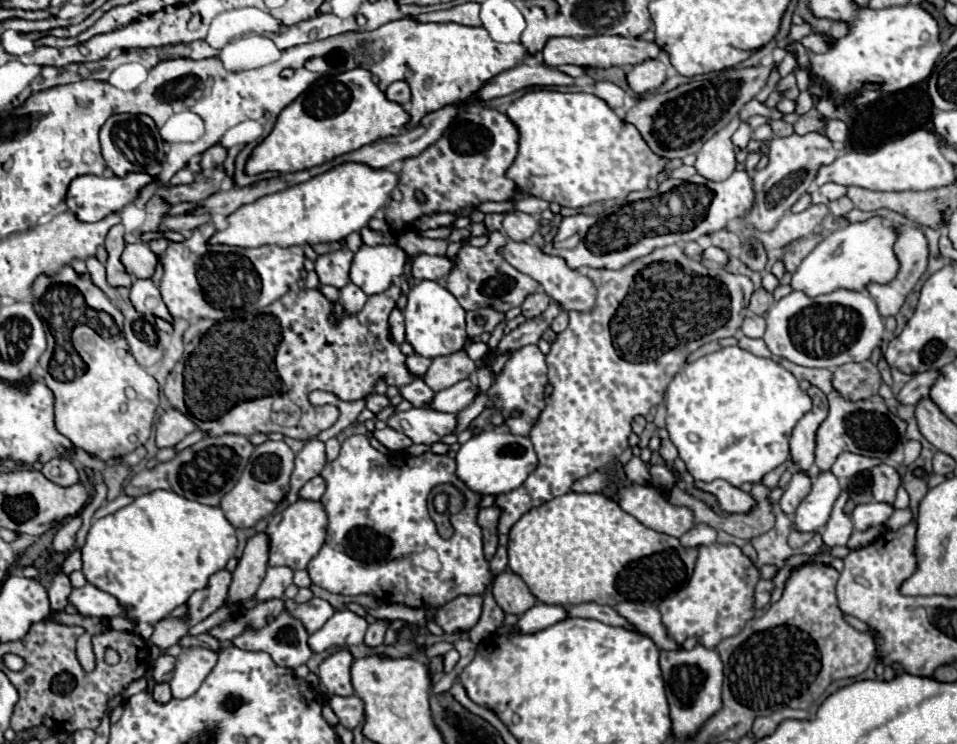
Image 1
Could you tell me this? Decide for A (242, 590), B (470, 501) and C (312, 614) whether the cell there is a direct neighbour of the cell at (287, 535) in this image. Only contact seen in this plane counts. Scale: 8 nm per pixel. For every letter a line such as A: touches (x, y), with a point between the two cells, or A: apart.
A: touches (268, 548)
B: touches (326, 533)
C: apart

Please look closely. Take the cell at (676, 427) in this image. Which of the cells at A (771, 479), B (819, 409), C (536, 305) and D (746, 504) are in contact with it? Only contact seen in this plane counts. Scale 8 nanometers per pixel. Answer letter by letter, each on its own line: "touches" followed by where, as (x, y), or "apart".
A: touches (771, 469)
B: touches (799, 420)
C: apart
D: touches (720, 478)

